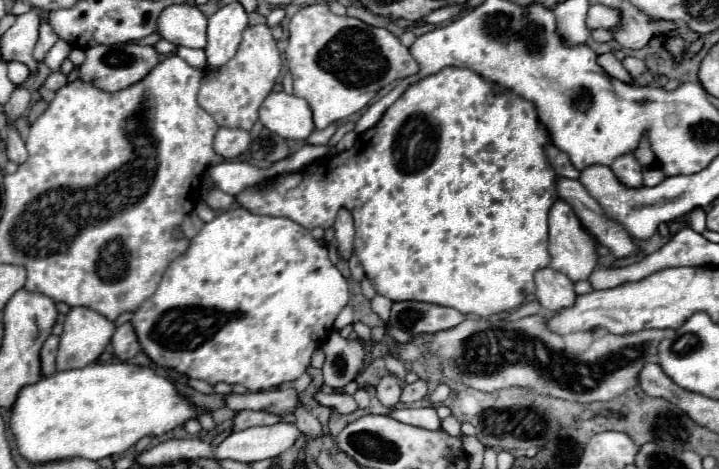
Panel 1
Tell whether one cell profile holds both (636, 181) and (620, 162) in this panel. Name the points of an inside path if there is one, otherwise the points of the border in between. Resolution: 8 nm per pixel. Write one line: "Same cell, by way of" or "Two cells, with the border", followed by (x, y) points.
Same cell, by way of (622, 174)

